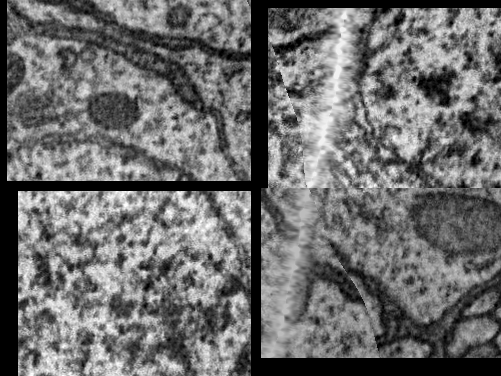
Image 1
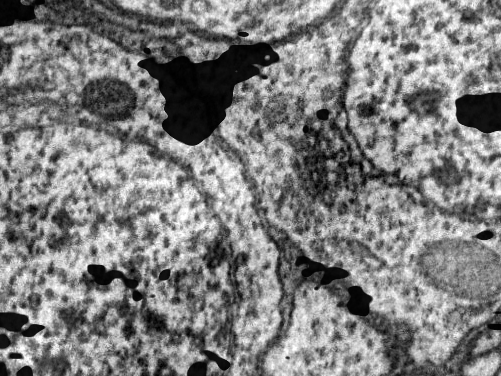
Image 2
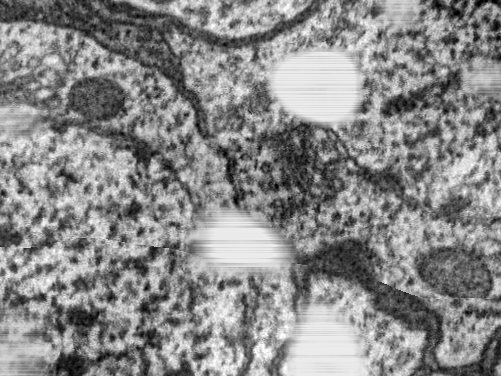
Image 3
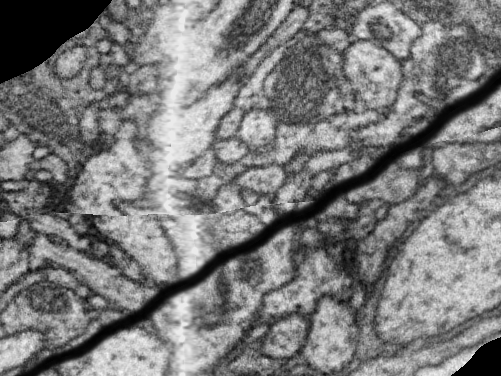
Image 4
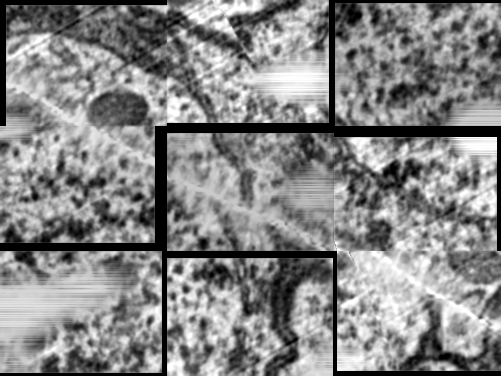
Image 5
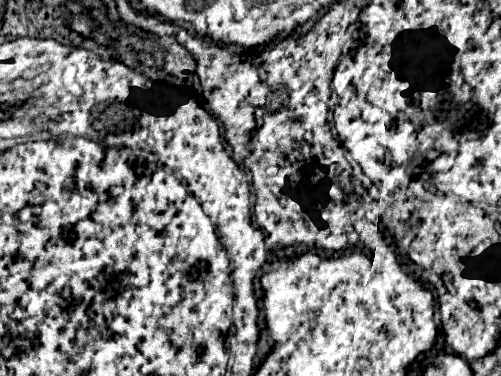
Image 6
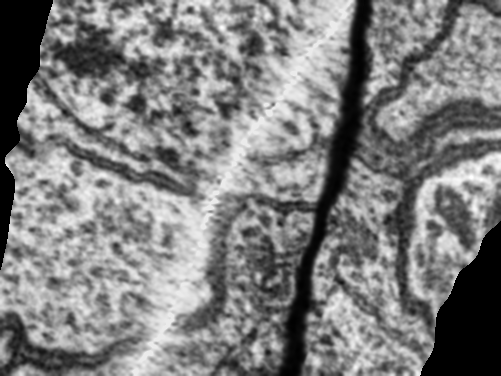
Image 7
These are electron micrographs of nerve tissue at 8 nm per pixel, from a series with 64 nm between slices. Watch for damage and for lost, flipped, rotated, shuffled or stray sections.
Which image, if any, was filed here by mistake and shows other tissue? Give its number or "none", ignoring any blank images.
4

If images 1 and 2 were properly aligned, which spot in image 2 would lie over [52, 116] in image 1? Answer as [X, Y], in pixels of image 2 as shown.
[42, 101]

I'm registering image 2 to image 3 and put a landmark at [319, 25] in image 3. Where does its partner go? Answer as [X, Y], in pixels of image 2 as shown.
[335, 26]

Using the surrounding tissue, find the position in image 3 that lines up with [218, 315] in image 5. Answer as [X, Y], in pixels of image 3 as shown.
[225, 295]

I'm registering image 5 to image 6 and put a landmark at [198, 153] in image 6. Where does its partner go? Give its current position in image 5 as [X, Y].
[197, 151]

